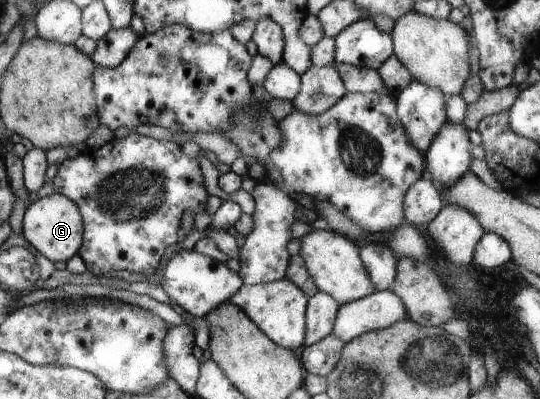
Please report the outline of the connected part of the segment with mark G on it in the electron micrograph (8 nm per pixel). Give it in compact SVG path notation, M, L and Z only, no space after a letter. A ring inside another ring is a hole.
M57 192L38 198L30 203L24 213L22 221L22 236L33 249L45 255L53 263L66 263L75 254L81 251L82 241L85 239L85 222L78 205L70 197Z

